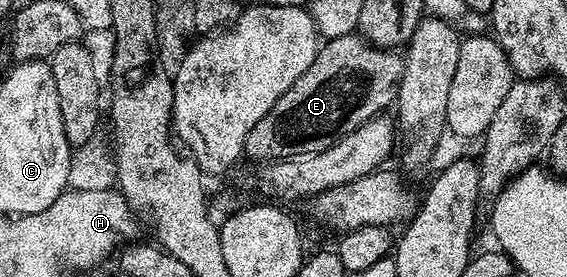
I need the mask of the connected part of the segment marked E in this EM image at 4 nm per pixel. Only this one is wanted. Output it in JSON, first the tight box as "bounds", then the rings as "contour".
{"bounds":[244,32,405,164],"contour":[[[354,32],[347,36],[330,38],[318,49],[315,60],[299,80],[277,103],[247,132],[244,157],[253,162],[268,164],[279,162],[282,158],[298,158],[304,154],[318,154],[331,148],[341,138],[346,138],[355,128],[367,124],[373,118],[384,115],[385,110],[394,105],[397,97],[397,85],[401,82],[401,73],[405,64],[400,53],[392,49],[381,49],[366,41],[361,34]]]}

